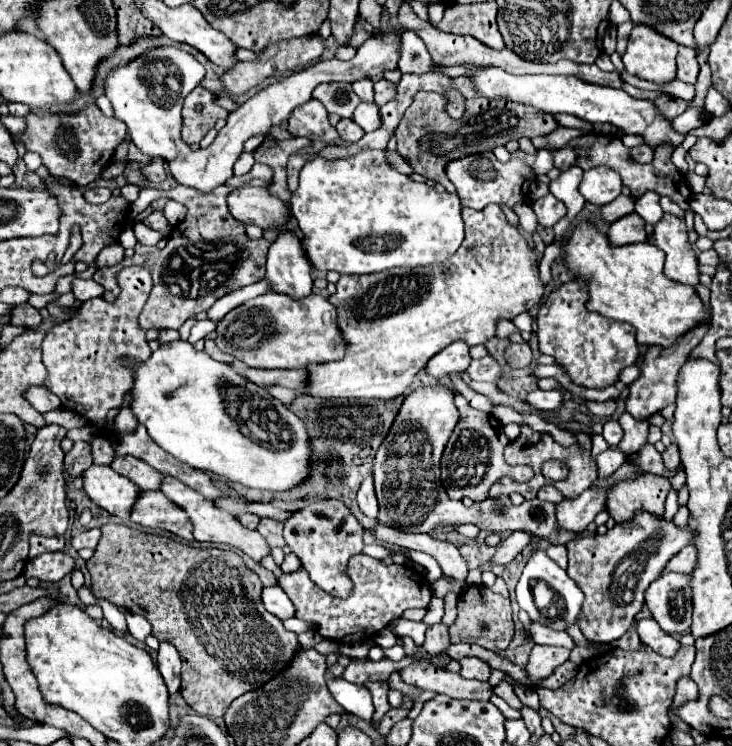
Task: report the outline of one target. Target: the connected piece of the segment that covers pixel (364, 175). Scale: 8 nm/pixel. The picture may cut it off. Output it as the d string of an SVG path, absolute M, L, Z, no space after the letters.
M367 150L349 158L309 160L299 174L299 186L291 196L291 214L303 232L303 252L311 266L321 272L371 274L395 266L419 266L447 260L463 240L461 202L455 192L439 192L429 184L419 184L395 170L385 150Z

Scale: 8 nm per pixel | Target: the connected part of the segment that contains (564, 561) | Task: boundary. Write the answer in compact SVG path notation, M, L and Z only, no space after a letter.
M551 545L547 550L547 555L556 562L556 564L567 569L568 567L568 554L567 549L564 545Z

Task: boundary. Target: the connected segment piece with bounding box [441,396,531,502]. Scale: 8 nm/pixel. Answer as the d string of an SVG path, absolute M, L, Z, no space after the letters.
M455 396L455 406L459 410L459 422L445 446L441 460L441 480L453 500L471 498L473 502L483 502L489 496L489 488L505 474L513 476L517 482L531 480L531 468L509 466L505 462L503 450L507 446L507 436L503 436L503 426L497 418L471 408L463 396Z

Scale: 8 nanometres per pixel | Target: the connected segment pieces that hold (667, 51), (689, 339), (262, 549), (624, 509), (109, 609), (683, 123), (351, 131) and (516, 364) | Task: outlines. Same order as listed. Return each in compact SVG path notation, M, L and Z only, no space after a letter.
M633 28L625 54L624 69L649 82L668 83L675 80L677 46L651 28Z
M701 324L699 328L693 328L691 332L687 332L685 336L681 336L671 348L655 348L651 346L645 354L645 360L641 364L641 376L639 380L635 380L631 386L629 386L629 396L625 400L627 404L627 412L637 418L637 420L645 420L657 412L661 412L667 404L673 404L675 402L675 396L677 396L677 376L679 376L679 370L681 366L687 362L689 358L689 352L701 342L701 338L705 336L709 324Z
M171 476L163 480L163 494L175 502L177 506L181 506L185 512L189 512L191 516L191 522L195 526L193 530L193 536L197 542L213 542L213 544L227 544L231 548L237 548L237 550L243 550L251 560L255 560L257 564L261 564L261 560L271 552L269 544L265 542L265 538L257 532L257 530L247 530L245 526L241 526L229 512L223 512L219 508L213 506L213 502L205 500L203 496L199 496L199 492L191 490L189 486L185 486L183 482L179 480L171 480Z
M639 476L639 480L627 480L611 490L607 512L619 524L631 520L637 512L643 510L655 516L663 516L669 490L669 480L661 476Z
M99 600L97 602L101 608L103 608L103 614L105 614L105 620L109 622L109 626L115 630L115 632L121 632L125 634L127 632L127 624L125 624L125 614L121 614L117 610L117 606L113 606L111 602L105 602L105 600Z
M687 108L681 116L673 120L673 128L681 134L689 134L691 130L703 126L705 122L709 122L709 114L705 112L705 108Z
M343 118L339 124L337 124L337 132L339 132L339 138L341 140L347 140L347 142L359 142L363 138L363 128L357 126L353 120L349 118Z
M527 342L509 344L505 348L505 360L511 368L529 368L533 364L533 354Z

